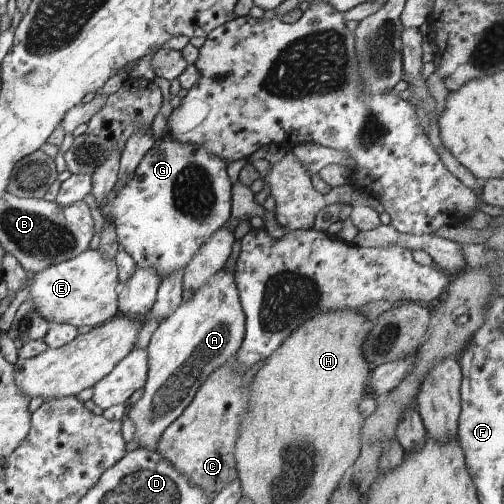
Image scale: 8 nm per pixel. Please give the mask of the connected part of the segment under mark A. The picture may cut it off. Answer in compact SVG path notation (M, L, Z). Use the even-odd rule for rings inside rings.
M224 266L210 276L210 280L196 288L192 298L164 318L152 334L146 347L149 369L148 380L142 388L144 394L128 413L139 448L157 450L161 434L192 404L206 378L242 346L246 319L236 286L236 267Z

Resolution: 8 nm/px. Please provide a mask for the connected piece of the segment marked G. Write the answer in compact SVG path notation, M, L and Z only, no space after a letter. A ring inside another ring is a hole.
M163 137L146 152L142 162L136 166L132 178L124 186L114 186L99 210L105 220L112 220L116 240L132 256L140 268L154 268L161 280L168 278L188 266L198 248L208 242L230 218L232 182L228 177L226 162L210 154L202 146L182 144Z

